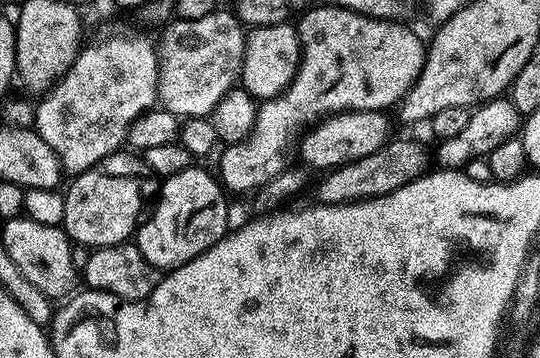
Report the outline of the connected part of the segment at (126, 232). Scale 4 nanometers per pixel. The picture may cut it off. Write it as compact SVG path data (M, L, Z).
M121 149L75 176L68 191L63 192L66 213L62 224L73 244L95 249L129 242L142 219L144 183L140 178L149 171L139 154Z

